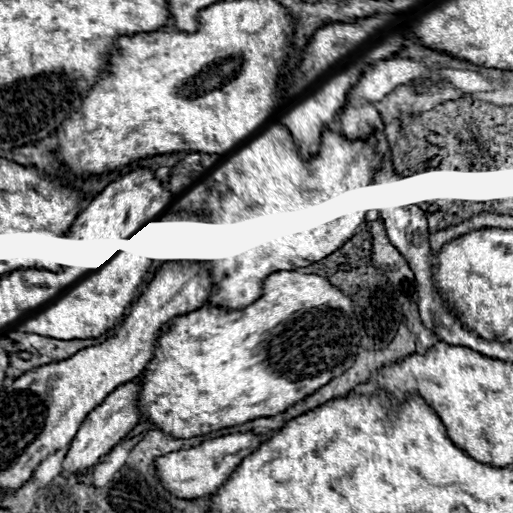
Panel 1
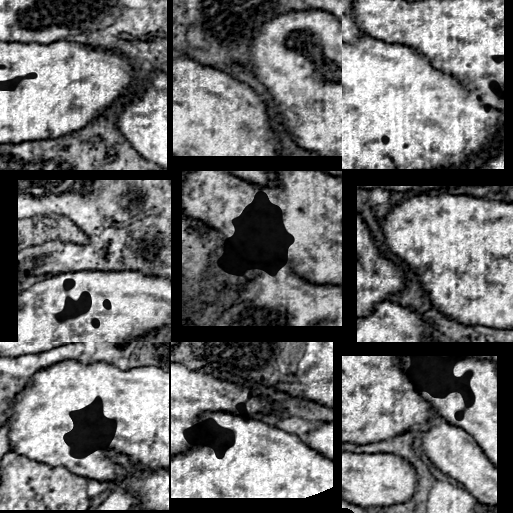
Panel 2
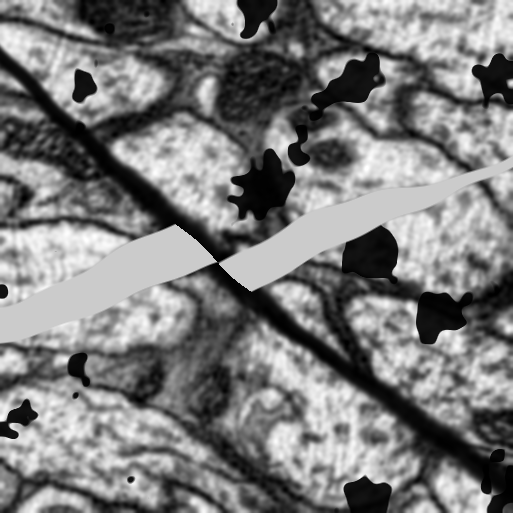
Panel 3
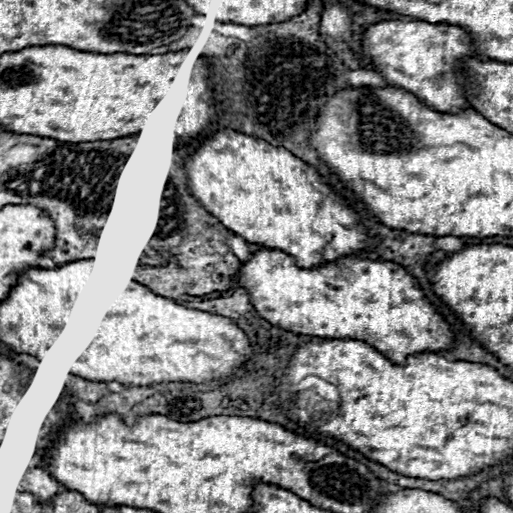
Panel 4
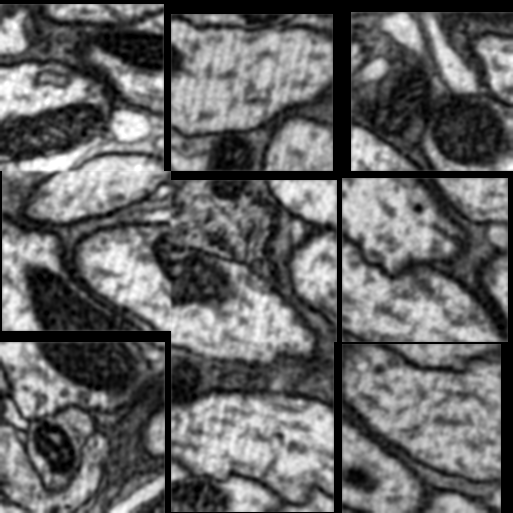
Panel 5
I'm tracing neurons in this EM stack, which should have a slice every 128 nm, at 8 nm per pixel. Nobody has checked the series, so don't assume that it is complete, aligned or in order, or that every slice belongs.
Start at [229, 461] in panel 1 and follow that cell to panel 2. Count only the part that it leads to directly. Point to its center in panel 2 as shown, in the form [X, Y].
[369, 480]

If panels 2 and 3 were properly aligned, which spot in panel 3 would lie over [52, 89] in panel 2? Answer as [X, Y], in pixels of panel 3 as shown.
[50, 82]

